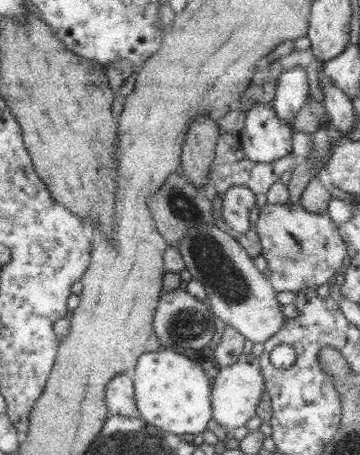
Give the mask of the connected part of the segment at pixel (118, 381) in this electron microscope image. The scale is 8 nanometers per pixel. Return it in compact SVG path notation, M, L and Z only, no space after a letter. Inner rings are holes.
M116 374L107 386L107 405L109 414L138 418L135 406L134 381L130 374Z

